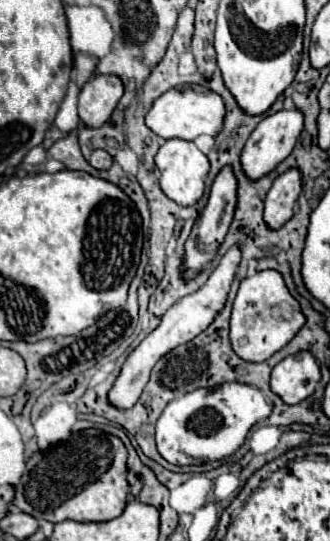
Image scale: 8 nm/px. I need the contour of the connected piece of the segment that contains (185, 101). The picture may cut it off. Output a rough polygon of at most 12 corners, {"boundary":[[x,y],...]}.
{"boundary":[[197,84],[161,94],[145,116],[159,138],[215,136],[225,106]]}

